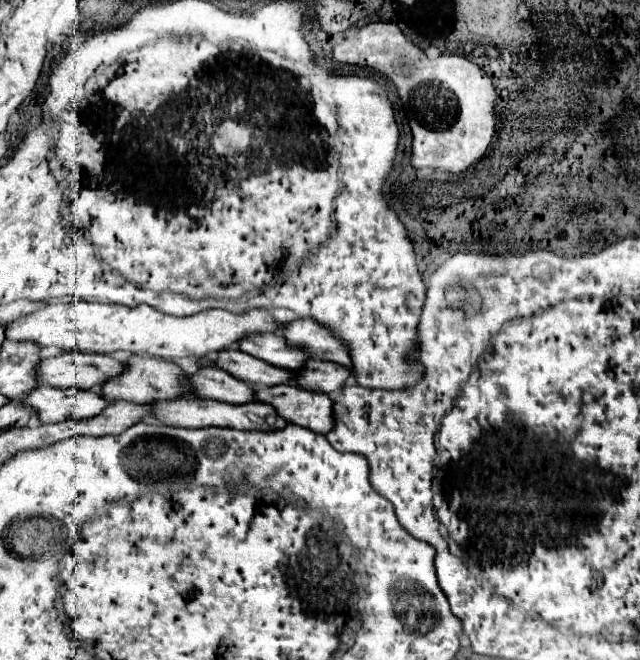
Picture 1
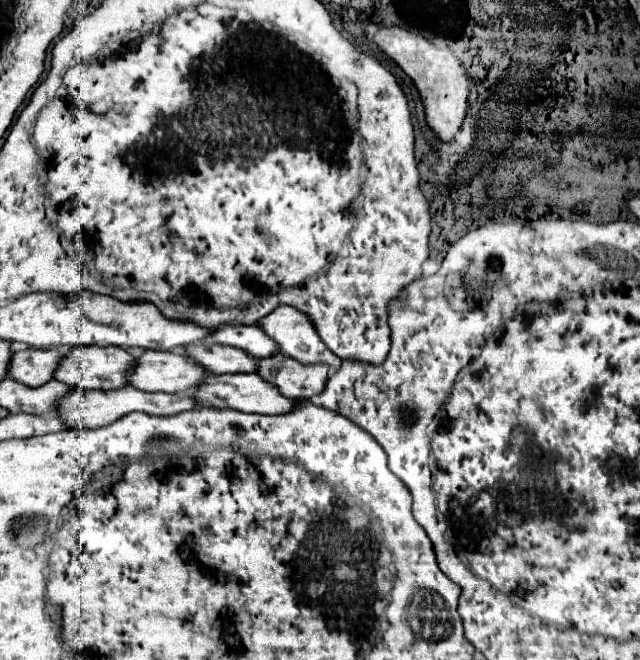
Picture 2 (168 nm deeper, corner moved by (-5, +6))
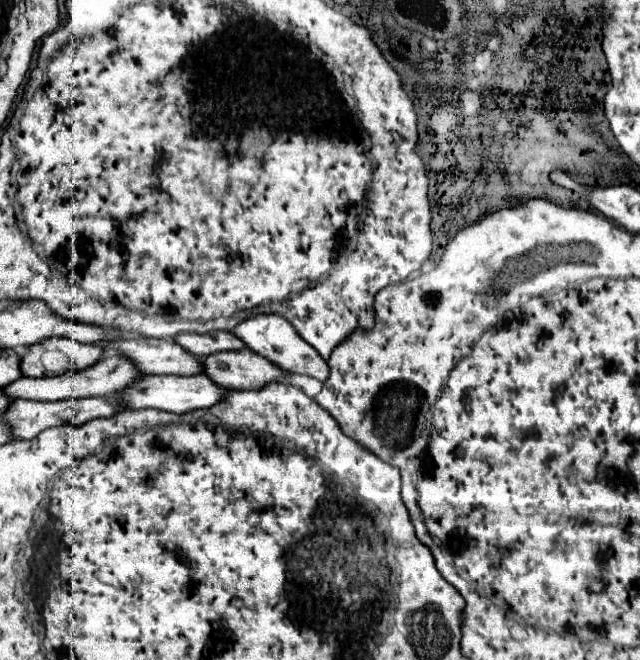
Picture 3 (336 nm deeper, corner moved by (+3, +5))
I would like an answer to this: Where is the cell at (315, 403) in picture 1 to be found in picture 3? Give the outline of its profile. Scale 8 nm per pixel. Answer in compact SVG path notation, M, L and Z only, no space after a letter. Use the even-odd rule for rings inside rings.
M143 376L139 382L135 382L131 388L123 390L121 396L129 408L155 408L155 410L167 410L175 414L187 414L193 410L207 410L215 406L219 400L227 398L229 388L219 388L213 380L207 380L207 376Z

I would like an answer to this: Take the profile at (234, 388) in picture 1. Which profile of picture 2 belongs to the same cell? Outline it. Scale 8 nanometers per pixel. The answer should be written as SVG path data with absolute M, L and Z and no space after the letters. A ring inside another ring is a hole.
M147 349L127 371L127 385L139 391L181 393L195 389L205 375L205 371L199 373L195 363L187 363L183 355Z

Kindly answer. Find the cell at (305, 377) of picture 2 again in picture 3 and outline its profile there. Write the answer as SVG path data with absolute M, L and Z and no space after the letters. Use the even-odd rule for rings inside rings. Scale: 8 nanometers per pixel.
M249 348L237 352L217 352L205 358L205 374L219 386L231 390L259 390L267 382L277 382L287 376L269 360L263 360Z

